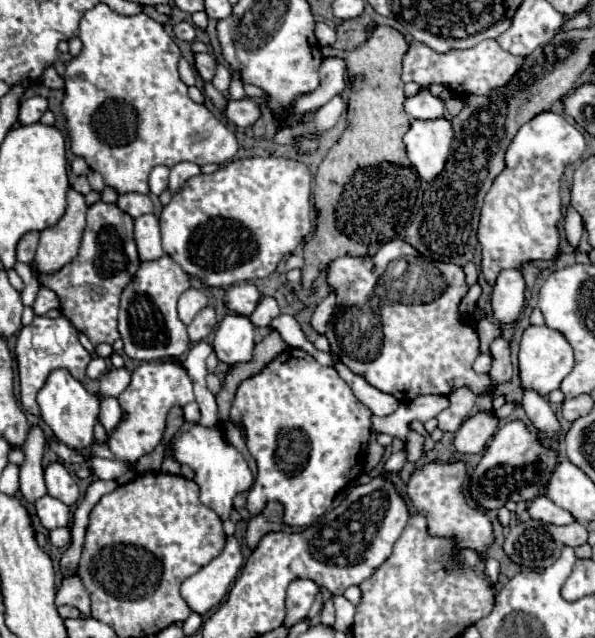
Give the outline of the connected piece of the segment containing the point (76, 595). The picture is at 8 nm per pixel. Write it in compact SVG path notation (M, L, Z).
M69 575L69 577L63 577L61 581L61 587L57 591L57 597L55 597L55 605L71 605L71 607L77 607L85 617L89 615L89 593L81 581L81 577L77 575Z

